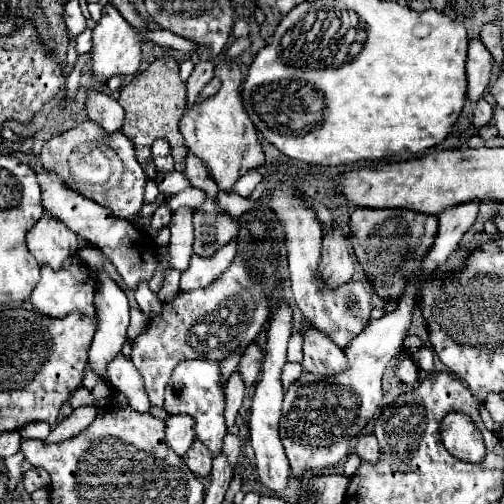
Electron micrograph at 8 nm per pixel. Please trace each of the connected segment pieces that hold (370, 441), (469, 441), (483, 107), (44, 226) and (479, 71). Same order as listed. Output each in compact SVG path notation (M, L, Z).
M373 434L361 436L359 442L357 442L357 446L355 446L355 450L361 456L361 460L377 462L377 458L379 458L379 446L377 446L377 438Z
M451 416L441 422L441 440L451 454L463 462L481 462L485 458L485 444L481 434L451 434Z
M483 98L477 102L477 108L475 108L475 114L473 114L473 124L475 128L481 128L483 124L487 124L493 116L493 108L491 104L487 104Z
M45 212L33 230L27 232L27 248L39 266L47 264L59 270L63 262L77 252L77 234L71 234L63 222Z
M479 38L469 42L469 54L467 54L467 80L469 80L469 90L467 96L469 100L477 102L481 94L487 90L489 80L491 80L491 52L483 46Z

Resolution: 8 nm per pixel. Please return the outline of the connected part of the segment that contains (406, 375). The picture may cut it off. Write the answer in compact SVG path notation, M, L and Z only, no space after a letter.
M405 358L405 360L401 360L401 362L397 364L397 376L399 376L399 380L405 382L405 384L415 384L417 378L419 378L419 370L417 370L417 366L413 364L411 358Z

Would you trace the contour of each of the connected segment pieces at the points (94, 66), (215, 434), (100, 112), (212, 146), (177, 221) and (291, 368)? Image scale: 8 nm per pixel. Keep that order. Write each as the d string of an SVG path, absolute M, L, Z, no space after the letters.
M105 6L101 12L101 20L93 30L93 54L91 54L91 74L99 82L107 82L113 76L131 76L137 73L141 63L142 47L145 42L153 42L153 34L139 34L131 28L123 16L113 8Z
M187 360L179 362L175 366L173 376L165 388L165 406L167 414L189 414L197 422L197 438L211 450L211 454L217 454L223 446L225 436L225 394L219 386L219 362L209 360Z
M97 90L89 92L87 96L87 114L89 120L97 122L105 132L121 132L123 128L125 110L121 108L121 104Z
M221 64L215 68L215 76L221 78L223 86L217 96L199 100L195 106L189 106L189 110L183 114L179 128L185 138L185 146L199 158L203 158L211 170L211 176L215 178L219 190L233 192L235 182L251 172L265 166L265 152L261 148L261 140L257 136L257 130L247 116L239 86L241 86L241 68L237 64Z
M183 206L173 212L171 216L171 240L169 240L169 260L171 268L183 272L189 266L189 258L193 254L193 222L191 222L193 208Z
M287 362L287 364L283 366L283 372L281 372L281 384L283 384L283 388L287 390L289 384L295 382L295 380L301 376L301 372L303 372L303 366L301 366L301 364Z

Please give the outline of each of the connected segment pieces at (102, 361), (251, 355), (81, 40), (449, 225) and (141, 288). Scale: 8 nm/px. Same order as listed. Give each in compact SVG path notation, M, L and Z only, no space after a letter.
M99 272L99 290L95 292L95 308L99 318L99 328L95 332L93 344L89 348L89 368L103 380L107 380L107 364L121 352L125 340L127 340L127 326L129 326L129 302L125 292L109 278L107 272Z
M251 342L245 348L245 352L241 354L241 360L237 364L237 372L241 374L241 380L243 380L245 386L251 386L251 384L259 382L261 364L263 364L263 352L255 342Z
M83 30L77 40L75 40L75 50L77 50L77 56L83 56L91 50L91 30Z
M471 200L459 206L451 206L439 214L439 234L435 238L433 248L423 258L423 270L429 274L431 270L437 270L441 264L445 264L447 256L457 248L463 234L473 226L477 212L479 212L481 200Z
M145 280L137 284L137 288L135 288L135 300L137 300L141 312L149 316L149 320L153 320L155 316L161 314L163 302L161 302L161 300L159 300L151 290L149 290L149 286L147 286Z

